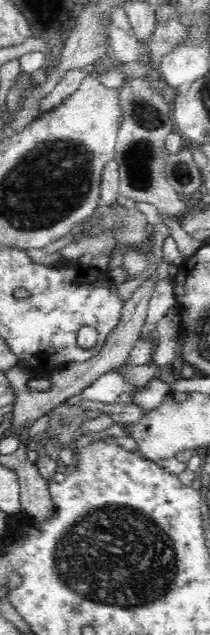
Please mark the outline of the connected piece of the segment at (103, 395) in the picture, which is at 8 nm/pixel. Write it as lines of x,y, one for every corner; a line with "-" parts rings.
114,368
101,375
99,379
95,379
89,387
81,391
81,395
77,394
75,397
81,397
82,400
97,400
101,403
115,403
122,393
133,395
137,391
138,388
127,383
122,373

